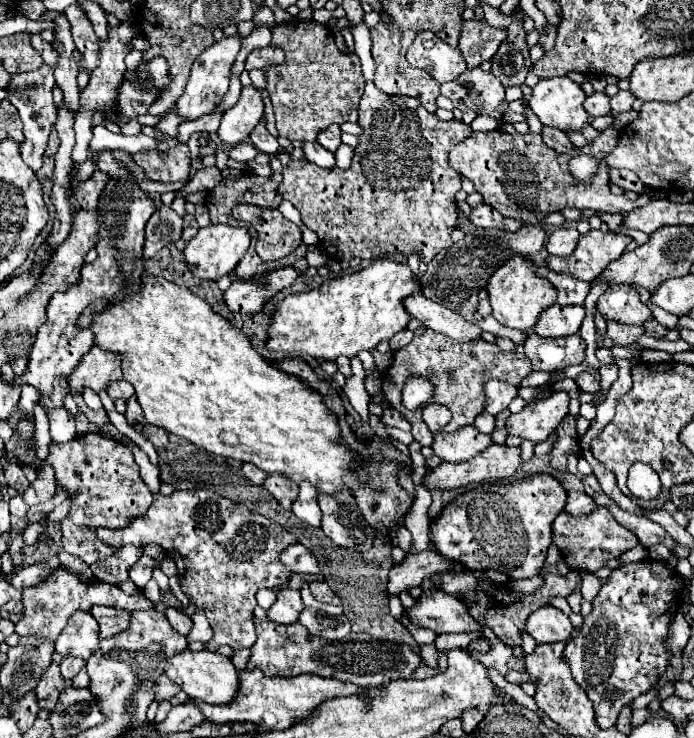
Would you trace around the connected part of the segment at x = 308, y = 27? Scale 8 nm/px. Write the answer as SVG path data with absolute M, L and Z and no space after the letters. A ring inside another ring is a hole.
M296 18L276 24L272 30L272 46L282 48L286 56L284 64L264 68L280 136L292 142L314 142L318 132L328 126L358 120L358 102L366 84L360 72L360 58L338 52L334 34L326 24Z

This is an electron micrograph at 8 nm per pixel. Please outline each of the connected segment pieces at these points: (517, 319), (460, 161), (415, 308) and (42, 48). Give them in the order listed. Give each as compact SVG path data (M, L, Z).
M514 254L512 258L508 258L494 274L492 280L488 280L488 294L490 294L490 304L492 304L492 316L508 326L508 328L516 328L516 330L528 330L536 324L538 316L542 310L546 310L548 306L552 306L556 302L556 288L548 282L548 278L542 278L538 274L536 264L522 254Z
M500 130L494 132L472 132L468 140L456 144L448 154L448 164L468 178L476 192L484 196L484 202L496 208L502 216L524 220L526 224L536 224L548 212L558 212L562 208L578 208L578 210L594 210L604 214L620 214L630 212L638 206L650 204L654 200L652 188L646 188L636 196L636 200L628 200L624 194L616 196L610 192L608 184L608 166L604 162L598 164L598 172L590 176L590 180L582 182L574 178L568 170L572 154L558 154L542 142L540 134L504 134Z
M424 294L408 296L408 300L404 300L404 306L426 328L432 328L434 332L440 332L456 342L472 342L482 338L482 330L476 324L464 320L458 312L428 300Z
M30 34L31 44L40 52L40 56L44 58L44 62L48 64L48 66L52 66L52 68L56 68L56 64L58 64L58 58L60 58L60 52L52 46L52 44L48 44L40 34Z

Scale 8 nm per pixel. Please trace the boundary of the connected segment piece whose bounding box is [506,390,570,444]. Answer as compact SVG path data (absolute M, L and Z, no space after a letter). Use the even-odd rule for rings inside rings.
M564 390L552 392L552 396L538 400L534 404L526 404L522 412L512 414L506 420L508 434L528 438L534 444L544 442L568 414L568 404L570 396Z

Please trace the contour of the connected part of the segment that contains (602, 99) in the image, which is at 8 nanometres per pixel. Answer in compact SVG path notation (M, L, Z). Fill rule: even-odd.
M594 92L592 96L586 98L584 102L584 108L588 112L588 116L596 118L596 116L606 116L612 112L610 108L610 98L606 94L600 94L600 92Z

